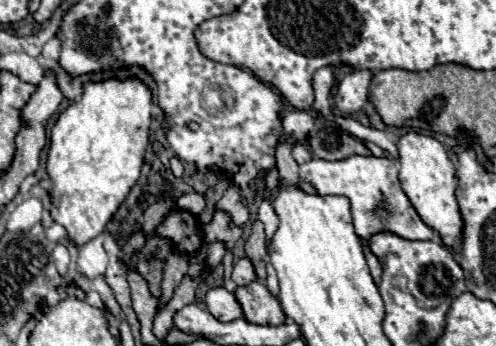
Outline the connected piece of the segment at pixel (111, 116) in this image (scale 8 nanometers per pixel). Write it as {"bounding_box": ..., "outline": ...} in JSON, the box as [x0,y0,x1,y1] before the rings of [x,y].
{"bounding_box":[46,79,152,245],"outline":[[[110,79],[102,83],[86,83],[84,95],[64,109],[50,131],[50,149],[46,159],[46,171],[52,179],[52,219],[68,231],[68,237],[74,245],[84,245],[90,239],[98,237],[114,213],[120,209],[130,189],[140,177],[144,163],[144,153],[148,145],[148,133],[152,123],[152,93],[138,79]]]}

